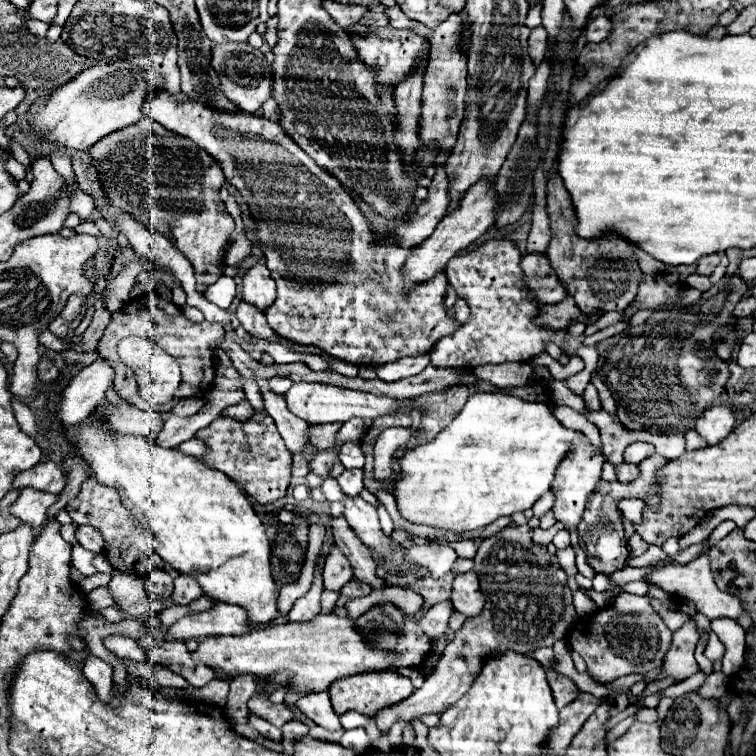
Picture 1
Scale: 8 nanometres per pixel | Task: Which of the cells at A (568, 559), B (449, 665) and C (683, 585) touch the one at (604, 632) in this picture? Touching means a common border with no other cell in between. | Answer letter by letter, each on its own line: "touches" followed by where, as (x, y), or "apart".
A: apart
B: touches (573, 628)
C: touches (665, 590)

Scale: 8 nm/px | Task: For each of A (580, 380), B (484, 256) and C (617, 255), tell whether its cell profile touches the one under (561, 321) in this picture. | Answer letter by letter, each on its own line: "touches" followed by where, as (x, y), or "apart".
A: apart
B: touches (543, 324)
C: touches (581, 310)

